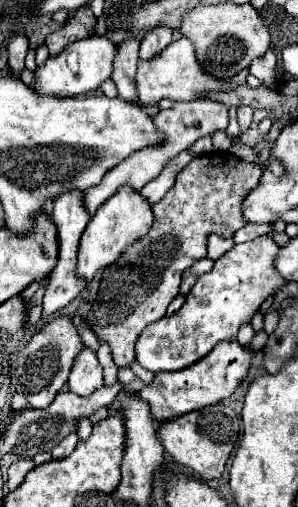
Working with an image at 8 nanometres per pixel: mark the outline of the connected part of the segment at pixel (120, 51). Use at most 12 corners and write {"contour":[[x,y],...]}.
{"contour":[[139,39],[117,45],[113,81],[119,97],[135,103]]}

